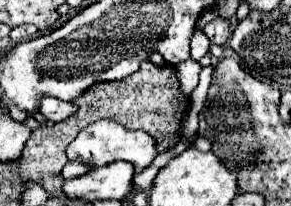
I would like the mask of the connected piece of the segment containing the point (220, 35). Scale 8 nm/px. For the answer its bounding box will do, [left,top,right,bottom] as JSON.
[204,17,230,45]

